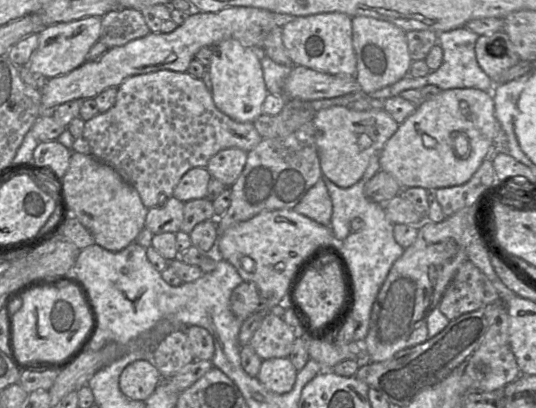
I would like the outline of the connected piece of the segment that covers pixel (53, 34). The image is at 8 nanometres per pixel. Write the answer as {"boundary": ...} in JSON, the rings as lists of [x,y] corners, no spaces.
{"boundary":[[[87,17],[77,21],[47,26],[38,34],[38,47],[24,66],[48,79],[67,74],[86,62],[89,50],[99,41],[100,35],[100,17]]]}

